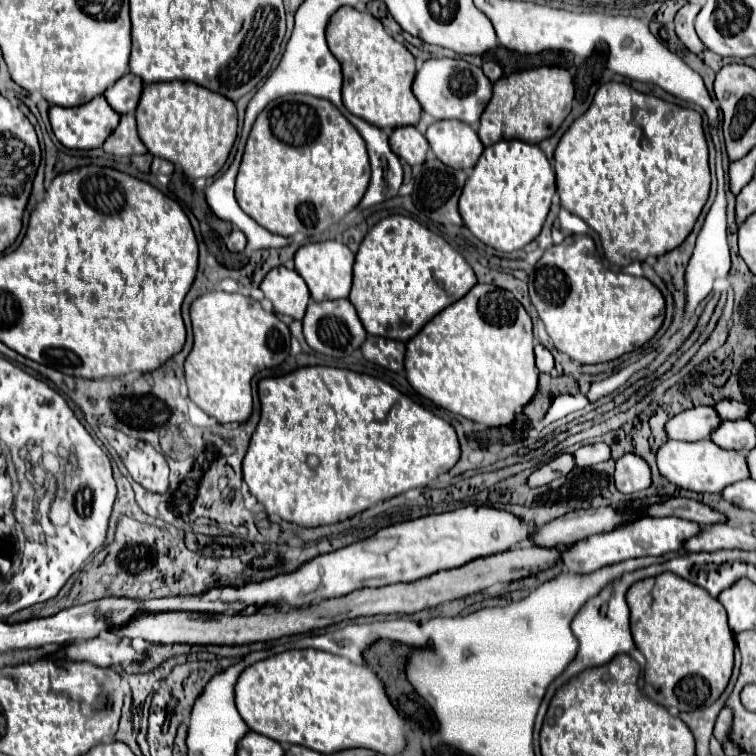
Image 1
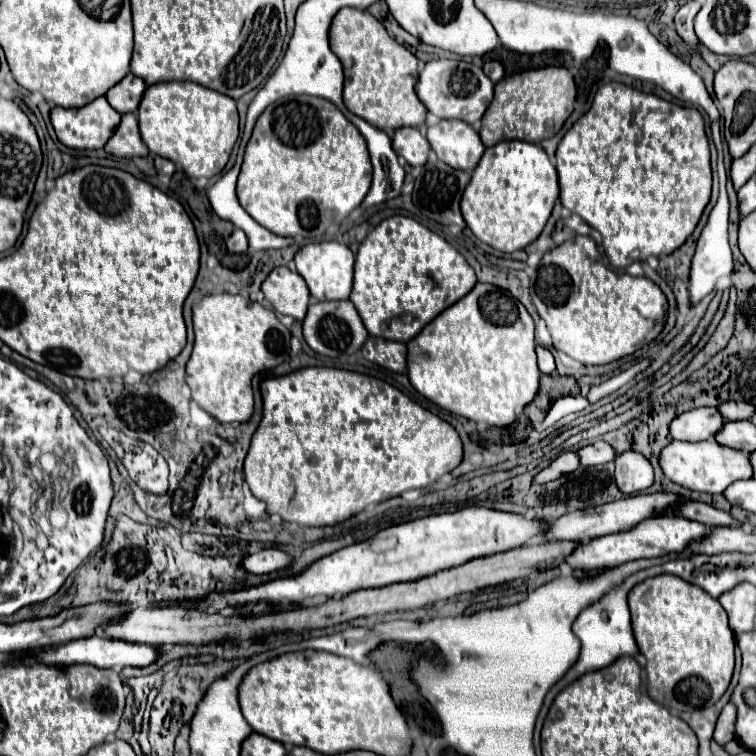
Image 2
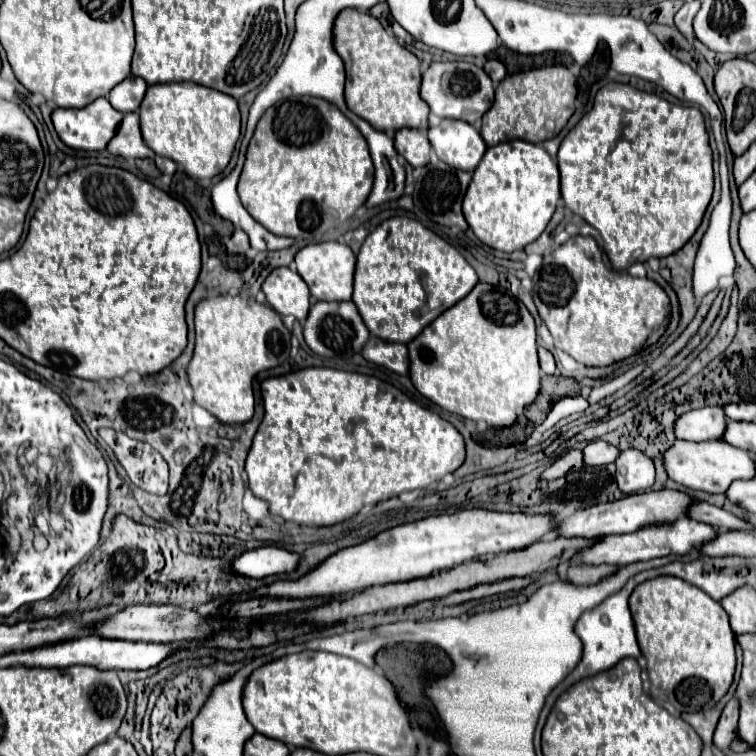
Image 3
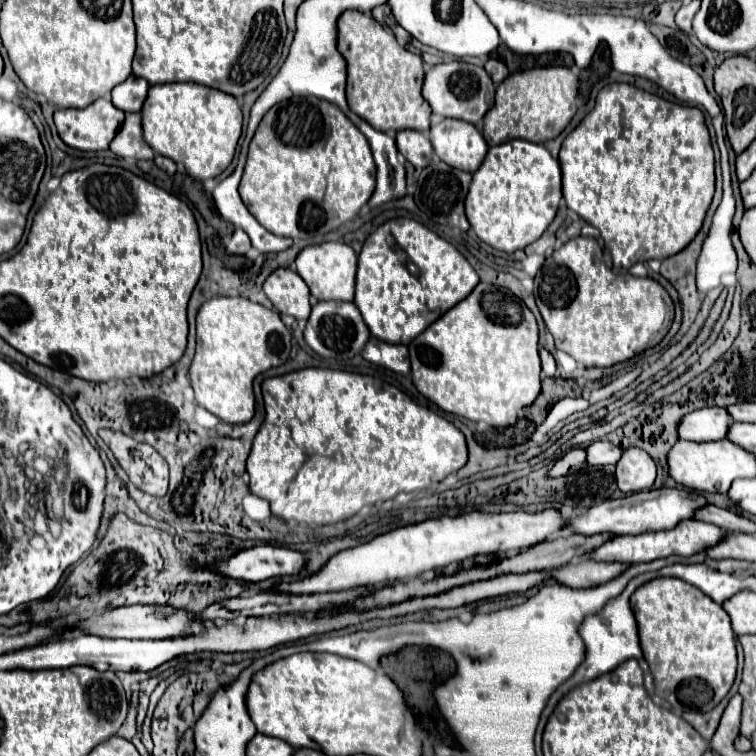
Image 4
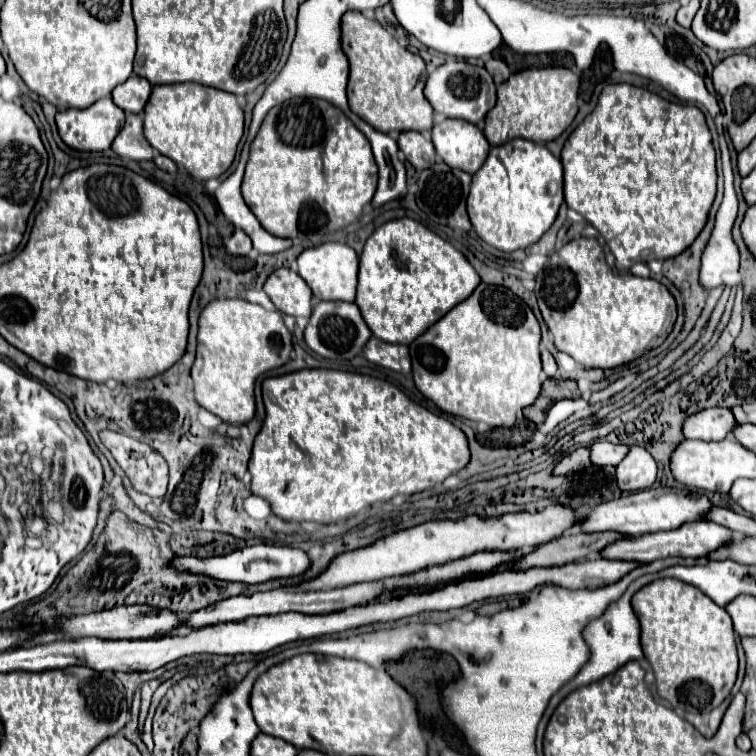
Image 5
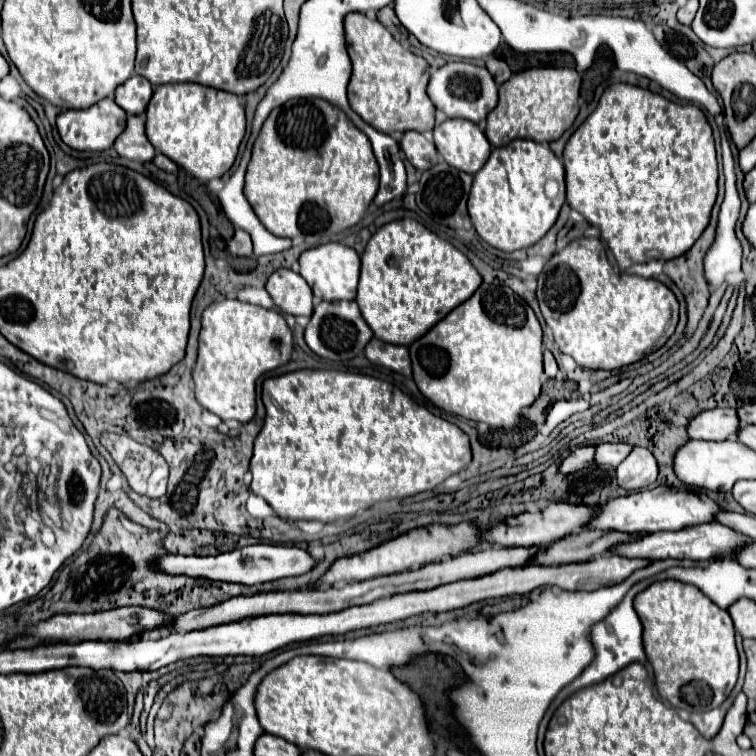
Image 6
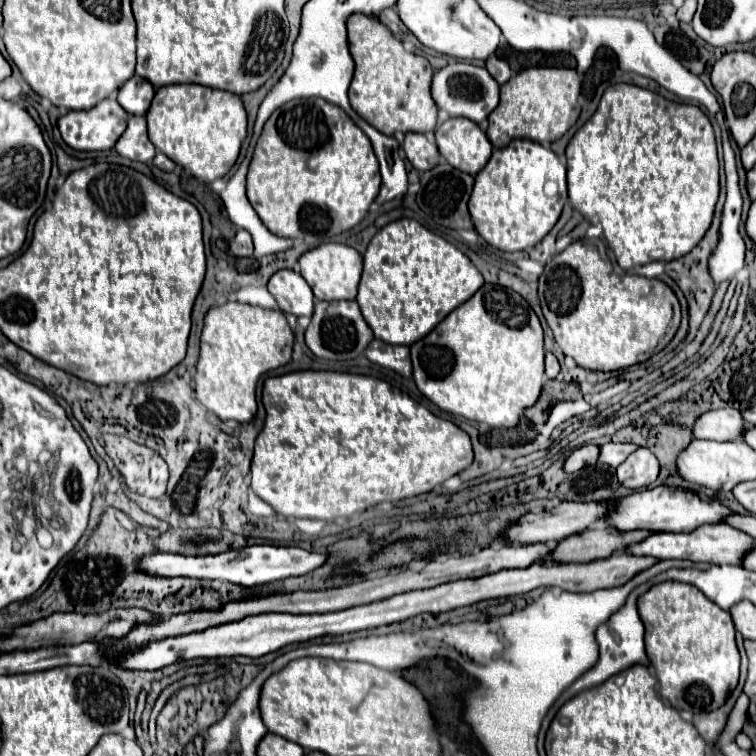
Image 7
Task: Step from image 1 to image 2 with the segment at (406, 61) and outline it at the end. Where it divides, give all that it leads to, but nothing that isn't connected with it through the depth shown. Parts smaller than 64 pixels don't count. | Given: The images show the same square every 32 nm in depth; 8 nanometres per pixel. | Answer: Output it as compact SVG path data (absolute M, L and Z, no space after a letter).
M342 8L330 24L330 48L344 66L346 108L380 130L420 126L426 108L420 104L414 84L418 76L416 56L388 36L386 28L366 10Z

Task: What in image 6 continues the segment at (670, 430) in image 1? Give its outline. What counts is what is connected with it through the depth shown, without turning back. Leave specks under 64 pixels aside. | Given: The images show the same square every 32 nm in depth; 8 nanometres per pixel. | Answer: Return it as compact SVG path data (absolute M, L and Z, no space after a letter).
M712 408L694 416L688 424L688 436L698 440L726 440L740 428L734 408Z

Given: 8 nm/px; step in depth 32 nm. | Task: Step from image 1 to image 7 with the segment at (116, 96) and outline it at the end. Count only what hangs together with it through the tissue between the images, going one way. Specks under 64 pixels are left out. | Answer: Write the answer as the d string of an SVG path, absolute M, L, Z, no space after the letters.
M132 76L118 90L118 104L128 114L146 114L152 96L154 96L154 86L148 80L144 80L142 76Z

